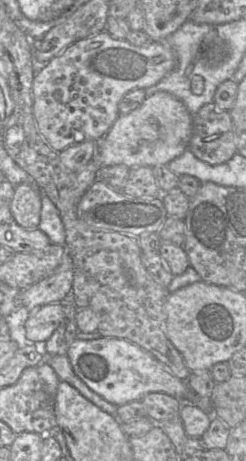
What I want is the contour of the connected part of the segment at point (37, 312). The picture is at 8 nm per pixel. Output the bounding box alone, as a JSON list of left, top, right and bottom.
[25,303,64,342]

